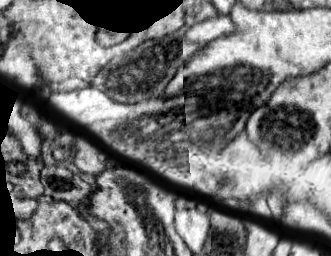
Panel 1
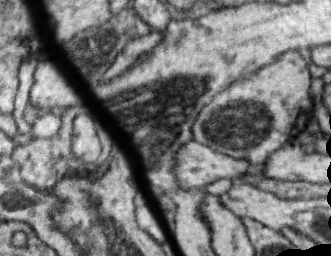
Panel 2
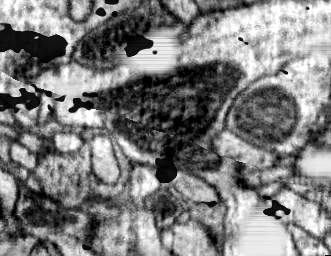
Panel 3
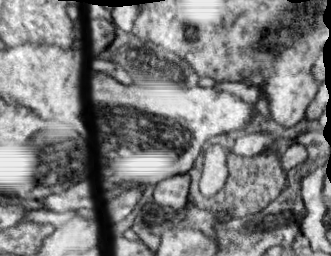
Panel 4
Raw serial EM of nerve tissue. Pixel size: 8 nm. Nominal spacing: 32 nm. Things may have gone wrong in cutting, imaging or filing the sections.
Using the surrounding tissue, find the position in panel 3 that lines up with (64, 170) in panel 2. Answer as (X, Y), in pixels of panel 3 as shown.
(87, 188)

